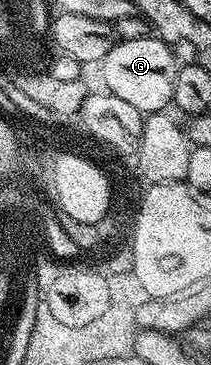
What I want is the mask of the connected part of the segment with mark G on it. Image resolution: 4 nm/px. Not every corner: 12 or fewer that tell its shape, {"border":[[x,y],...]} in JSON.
{"border":[[127,38],[101,63],[104,87],[144,115],[172,105],[174,49]]}

